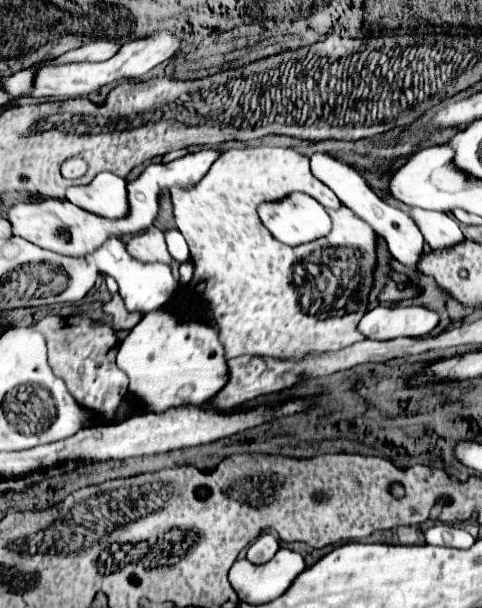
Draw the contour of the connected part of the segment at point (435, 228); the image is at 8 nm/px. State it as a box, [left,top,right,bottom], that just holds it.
[377,188,465,250]

